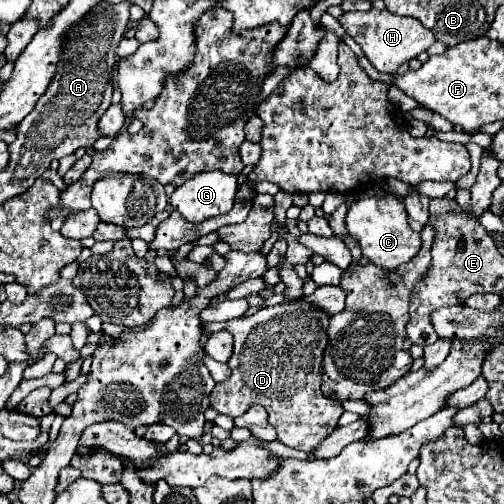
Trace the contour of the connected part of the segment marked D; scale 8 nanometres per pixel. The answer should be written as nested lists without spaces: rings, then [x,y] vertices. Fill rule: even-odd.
[[[299,299],[299,303],[279,303],[259,309],[249,317],[231,319],[227,331],[235,337],[235,349],[227,365],[233,373],[227,381],[215,385],[211,407],[235,419],[251,405],[263,405],[269,423],[277,429],[277,439],[293,449],[311,453],[323,437],[331,435],[343,413],[339,401],[327,399],[319,391],[327,323],[329,315],[313,309],[305,299]]]

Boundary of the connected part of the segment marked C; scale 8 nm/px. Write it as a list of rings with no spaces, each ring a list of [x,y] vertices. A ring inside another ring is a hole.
[[[395,195],[357,199],[345,215],[345,227],[349,235],[355,237],[357,243],[361,245],[361,251],[365,257],[371,263],[389,271],[407,263],[411,257],[417,255],[421,247],[421,237],[409,227],[405,205]]]

